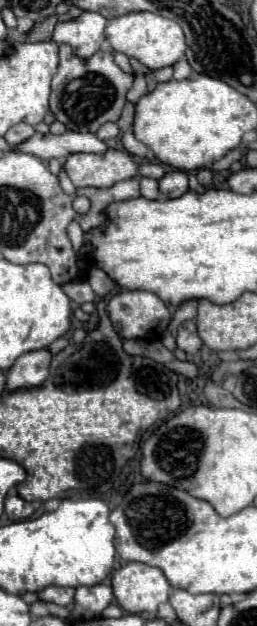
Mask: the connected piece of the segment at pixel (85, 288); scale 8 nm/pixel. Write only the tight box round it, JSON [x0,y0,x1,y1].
[62,281,96,301]

